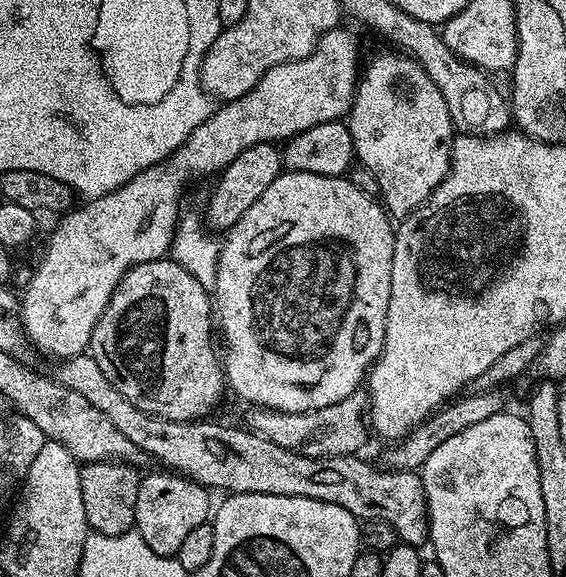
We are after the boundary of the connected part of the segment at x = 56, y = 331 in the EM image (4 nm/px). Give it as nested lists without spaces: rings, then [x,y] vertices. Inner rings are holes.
[[[341,30],[327,32],[307,57],[272,67],[243,97],[222,102],[207,117],[207,121],[203,121],[203,125],[196,127],[191,137],[187,137],[187,141],[179,145],[179,149],[175,149],[168,159],[158,163],[156,167],[143,169],[119,189],[98,199],[82,202],[82,207],[74,206],[58,218],[61,220],[49,239],[45,256],[42,257],[41,264],[36,264],[31,281],[25,286],[19,299],[21,326],[25,328],[28,342],[32,346],[34,343],[43,354],[54,355],[54,360],[57,361],[80,355],[88,348],[91,333],[99,317],[103,317],[103,309],[107,309],[111,293],[115,293],[122,277],[135,265],[164,259],[170,254],[173,235],[177,232],[177,220],[183,211],[181,198],[193,175],[216,176],[227,165],[231,165],[231,161],[235,161],[235,157],[239,157],[243,149],[251,149],[251,145],[276,144],[320,123],[336,123],[348,116],[359,78],[359,63],[357,67],[356,37],[349,31]]]

